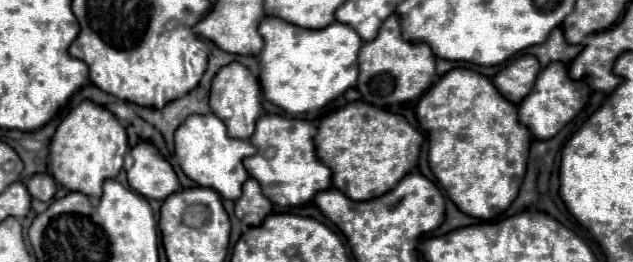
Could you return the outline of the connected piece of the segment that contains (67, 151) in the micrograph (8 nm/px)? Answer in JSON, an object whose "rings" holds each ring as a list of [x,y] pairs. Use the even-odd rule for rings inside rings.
{"rings":[[[82,101],[62,119],[52,137],[48,173],[64,189],[82,191],[84,195],[90,195],[90,199],[100,199],[102,183],[106,179],[114,179],[120,173],[126,151],[128,137],[120,121],[108,109],[92,101]]]}

